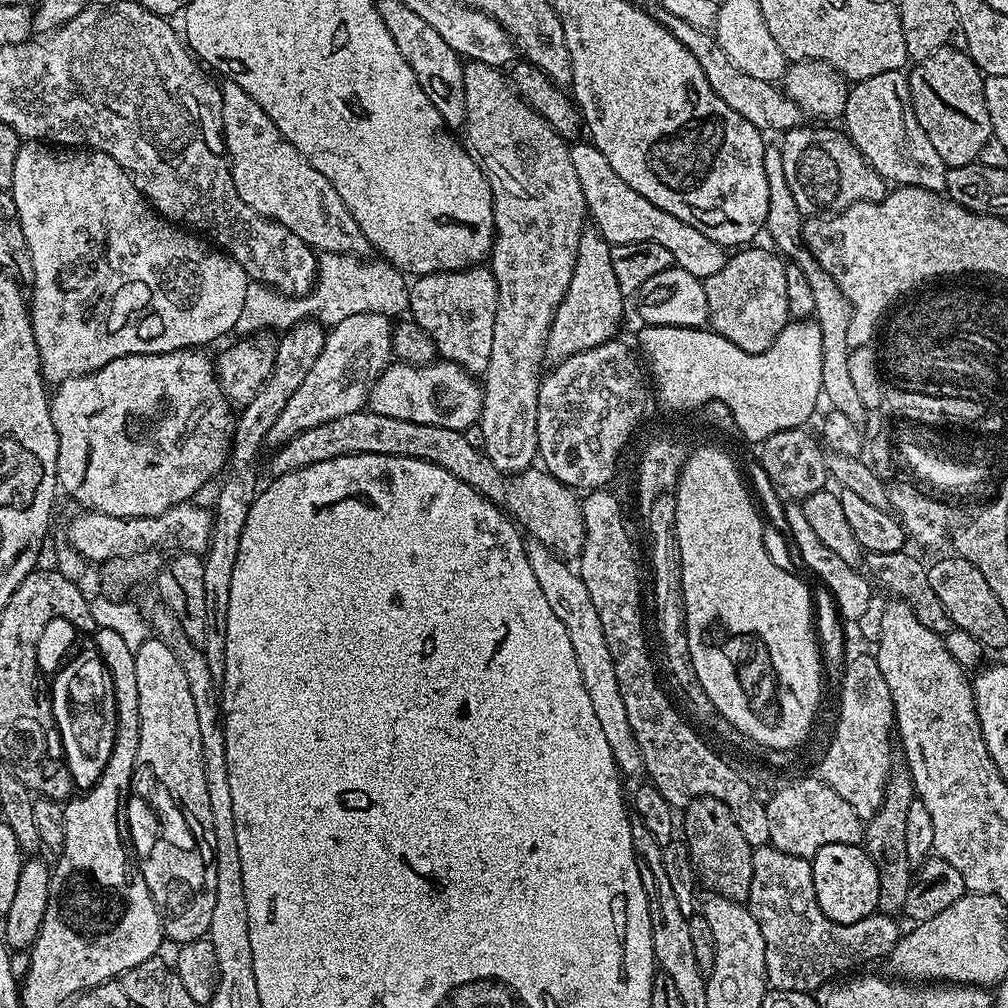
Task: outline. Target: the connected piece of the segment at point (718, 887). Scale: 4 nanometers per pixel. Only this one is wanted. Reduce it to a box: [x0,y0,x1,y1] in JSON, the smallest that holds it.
[682,796,754,901]

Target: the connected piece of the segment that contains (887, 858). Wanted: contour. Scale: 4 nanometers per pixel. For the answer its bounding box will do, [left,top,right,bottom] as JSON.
[862,770,914,917]

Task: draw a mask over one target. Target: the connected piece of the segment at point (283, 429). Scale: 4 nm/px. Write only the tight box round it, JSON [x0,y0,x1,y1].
[267,313,393,444]

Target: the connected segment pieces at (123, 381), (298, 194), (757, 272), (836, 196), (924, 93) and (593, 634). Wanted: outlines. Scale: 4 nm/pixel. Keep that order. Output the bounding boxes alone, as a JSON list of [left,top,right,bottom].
[[50,348,234,518],[221,81,370,257],[704,246,790,352],[778,126,889,217],[907,48,992,168],[526,539,644,777]]

